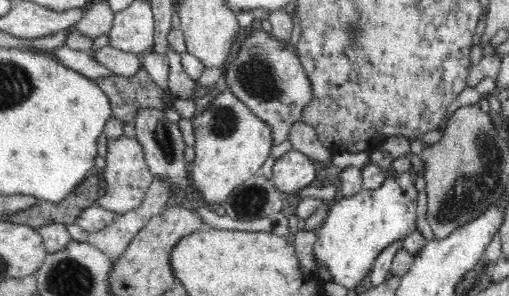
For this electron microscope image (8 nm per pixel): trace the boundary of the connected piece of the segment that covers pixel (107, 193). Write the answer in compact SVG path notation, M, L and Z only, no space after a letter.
M122 135L118 139L108 139L107 147L106 164L100 174L104 194L96 200L96 206L120 216L134 211L142 205L146 191L154 178L146 162L142 145L136 138Z

